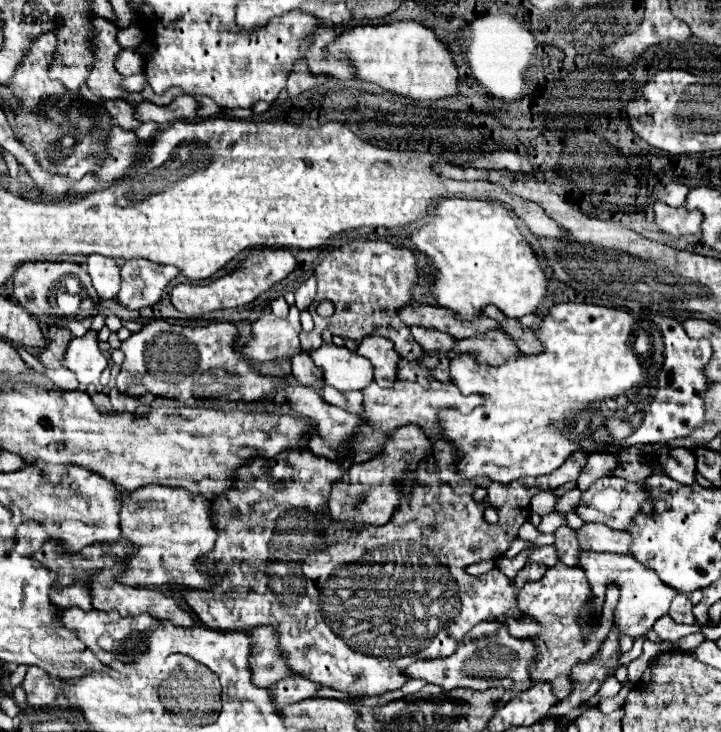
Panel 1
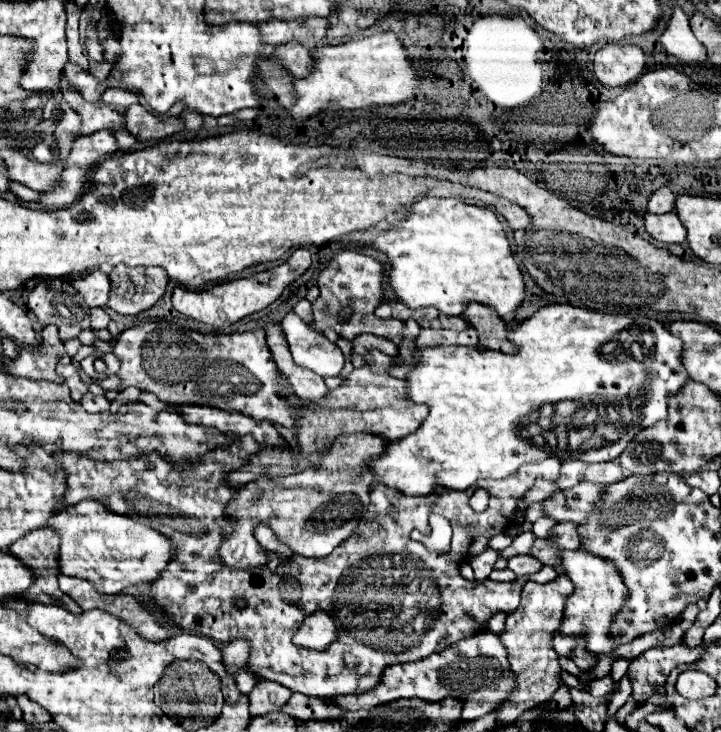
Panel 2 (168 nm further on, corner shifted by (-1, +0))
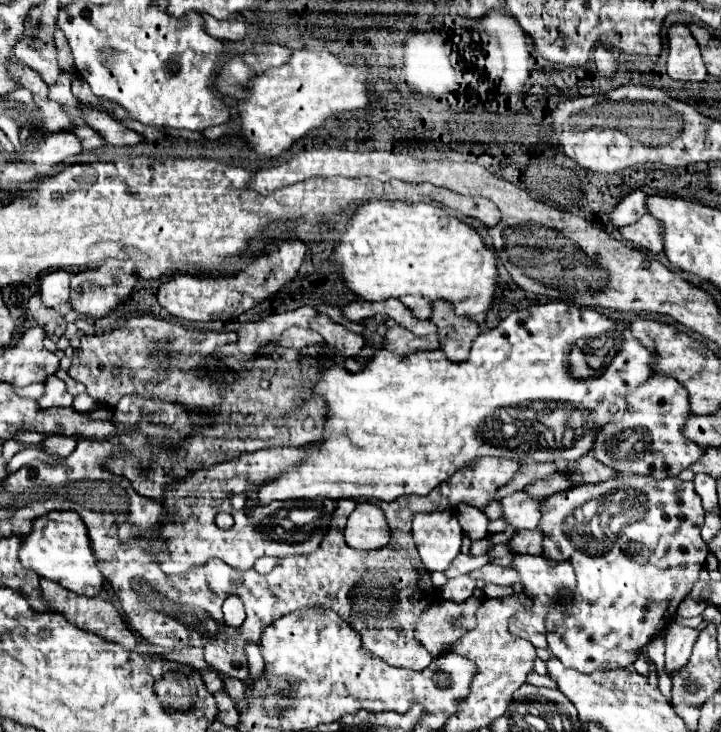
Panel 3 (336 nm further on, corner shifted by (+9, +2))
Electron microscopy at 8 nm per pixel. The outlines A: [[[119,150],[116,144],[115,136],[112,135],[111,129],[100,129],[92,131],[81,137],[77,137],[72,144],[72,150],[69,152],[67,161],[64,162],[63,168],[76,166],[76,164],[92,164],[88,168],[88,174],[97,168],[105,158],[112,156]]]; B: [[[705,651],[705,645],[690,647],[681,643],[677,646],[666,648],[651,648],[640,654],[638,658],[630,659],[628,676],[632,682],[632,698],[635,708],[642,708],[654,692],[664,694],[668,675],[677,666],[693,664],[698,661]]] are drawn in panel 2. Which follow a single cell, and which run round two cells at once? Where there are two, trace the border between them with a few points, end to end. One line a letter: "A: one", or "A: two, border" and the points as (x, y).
A: one
B: one

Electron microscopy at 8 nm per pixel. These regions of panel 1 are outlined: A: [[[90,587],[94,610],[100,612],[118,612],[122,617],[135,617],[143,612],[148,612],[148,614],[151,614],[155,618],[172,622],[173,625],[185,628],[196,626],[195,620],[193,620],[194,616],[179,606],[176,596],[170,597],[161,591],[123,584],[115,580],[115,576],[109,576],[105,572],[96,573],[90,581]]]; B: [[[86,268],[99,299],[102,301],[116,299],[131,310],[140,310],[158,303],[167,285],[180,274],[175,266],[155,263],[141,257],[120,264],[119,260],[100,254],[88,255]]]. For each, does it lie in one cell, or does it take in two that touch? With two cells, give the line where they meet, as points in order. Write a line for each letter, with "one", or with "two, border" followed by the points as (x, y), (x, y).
A: one
B: two, border (120, 264), (120, 285), (116, 298)

